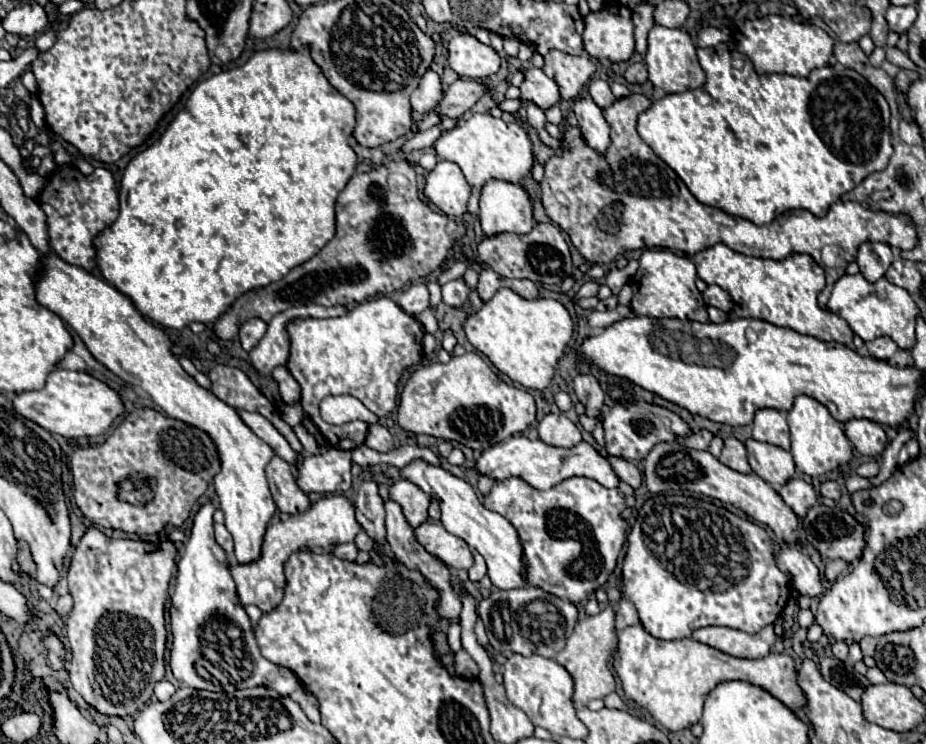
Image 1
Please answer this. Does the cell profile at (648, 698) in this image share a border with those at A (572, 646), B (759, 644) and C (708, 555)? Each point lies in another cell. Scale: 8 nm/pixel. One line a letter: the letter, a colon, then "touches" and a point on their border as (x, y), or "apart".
A: touches (612, 656)
B: touches (729, 653)
C: touches (660, 638)

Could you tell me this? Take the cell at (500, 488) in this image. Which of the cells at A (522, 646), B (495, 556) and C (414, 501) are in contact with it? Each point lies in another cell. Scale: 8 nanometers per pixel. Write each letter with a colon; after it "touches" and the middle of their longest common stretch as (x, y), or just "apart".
A: touches (553, 595)
B: touches (516, 533)
C: apart

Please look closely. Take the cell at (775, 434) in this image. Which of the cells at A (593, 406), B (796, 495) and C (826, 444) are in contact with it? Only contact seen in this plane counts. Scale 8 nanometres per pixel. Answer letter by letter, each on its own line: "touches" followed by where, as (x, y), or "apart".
A: apart
B: apart
C: touches (789, 431)

